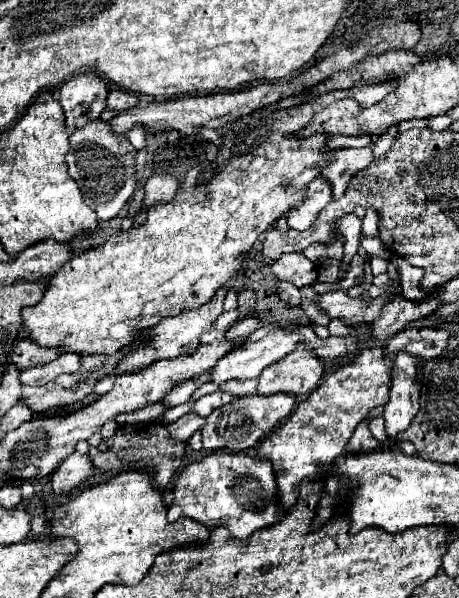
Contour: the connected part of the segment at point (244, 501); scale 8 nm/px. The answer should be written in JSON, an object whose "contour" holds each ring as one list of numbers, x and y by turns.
{"contour":[[212,452,212,454,204,456,200,462,188,464,178,474,172,496,174,496,174,500,168,506,168,522,174,522,174,520,186,516,186,518,192,518,192,520,204,524,206,528,224,526,234,538,248,538,252,532,256,532,268,524,274,524,276,520,280,520,284,516,284,510,278,506,278,490,276,490,276,482,274,482,272,464,268,460,250,458,244,452,238,452,238,454]]}

